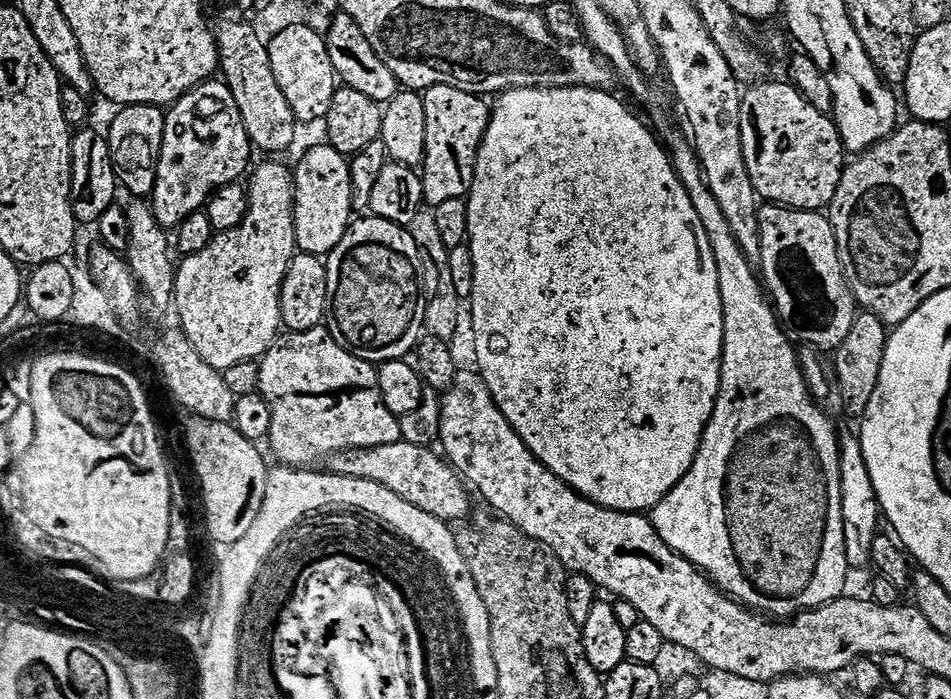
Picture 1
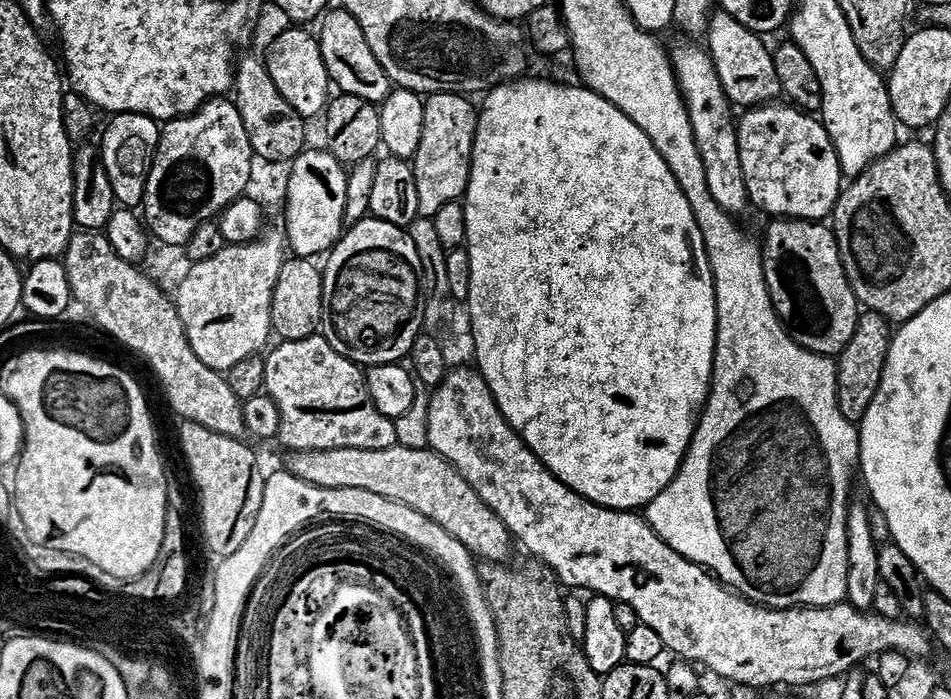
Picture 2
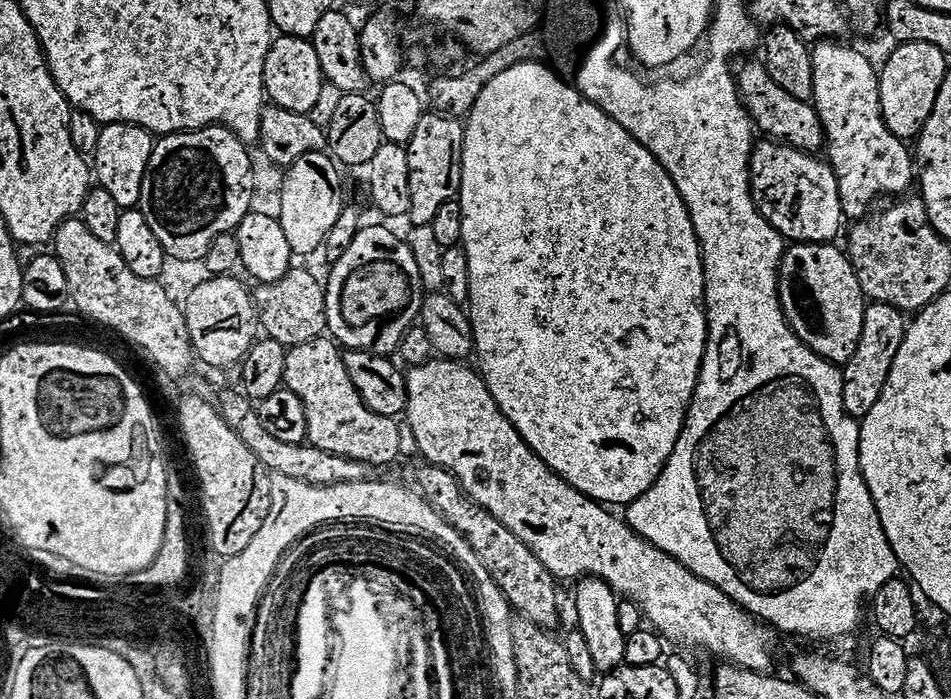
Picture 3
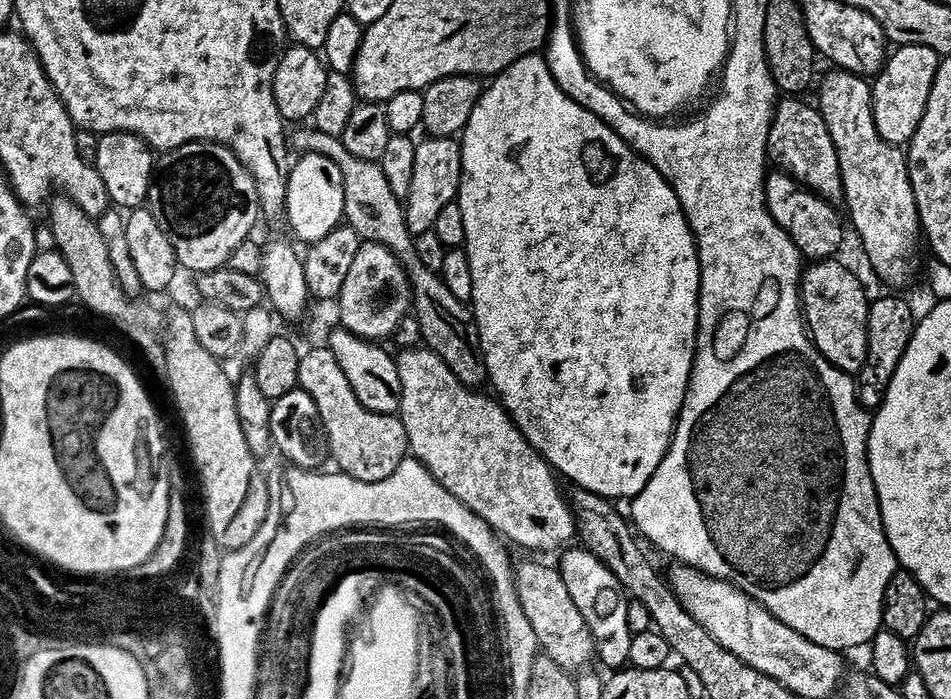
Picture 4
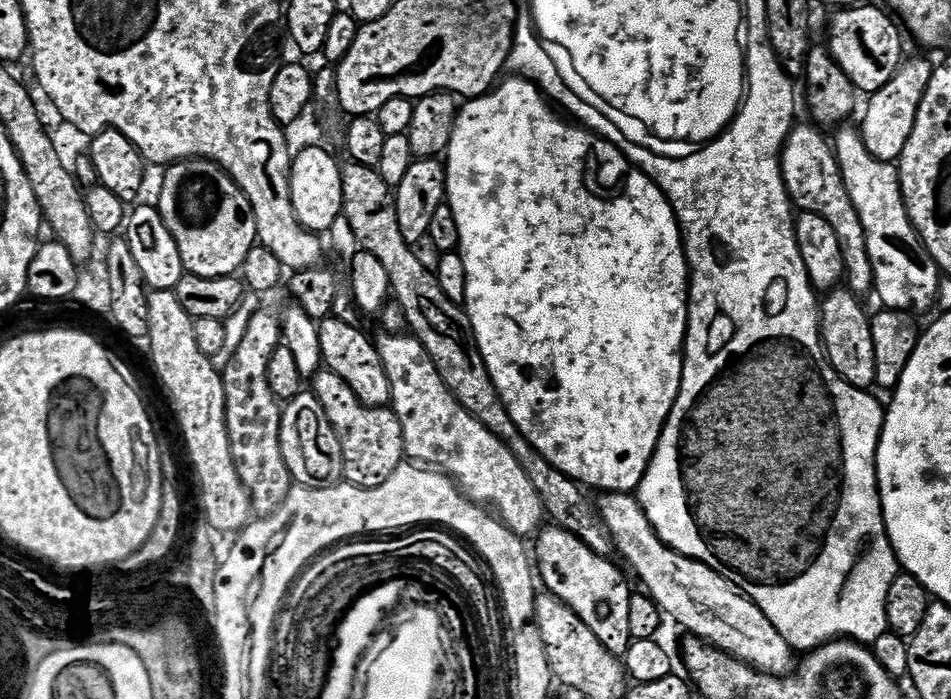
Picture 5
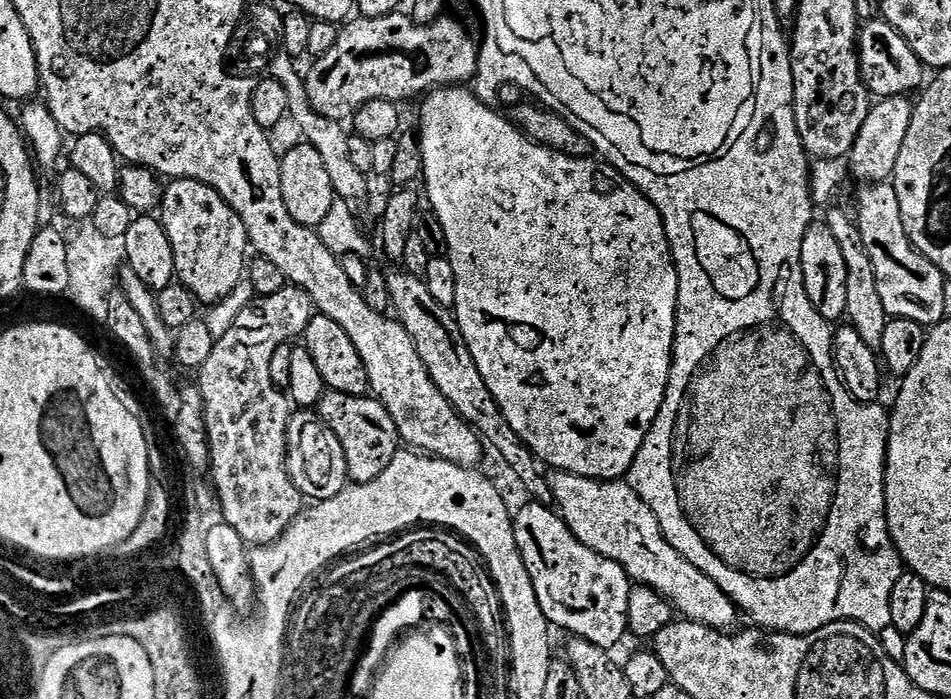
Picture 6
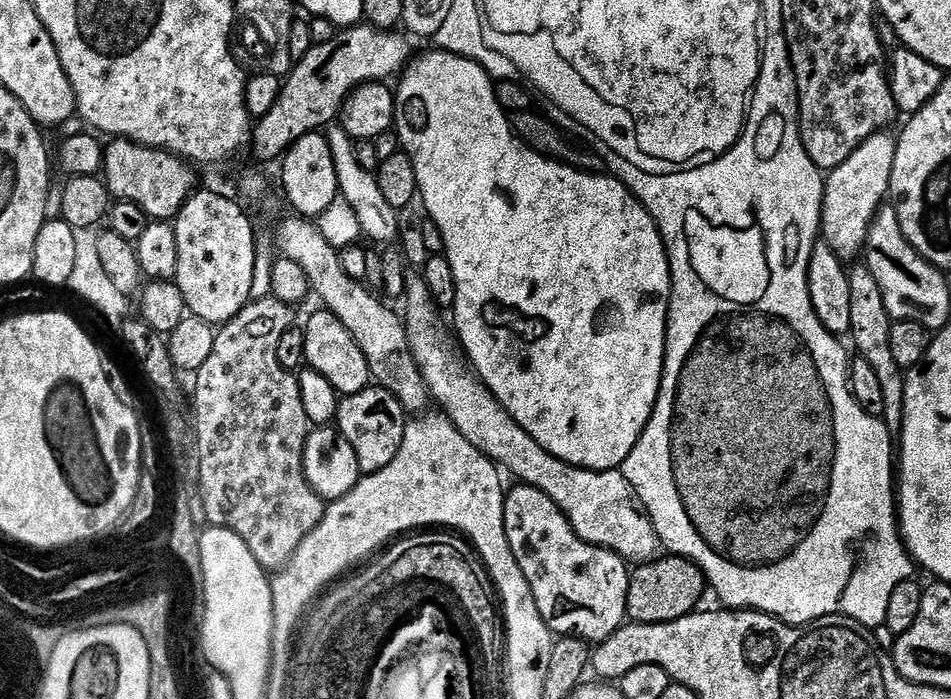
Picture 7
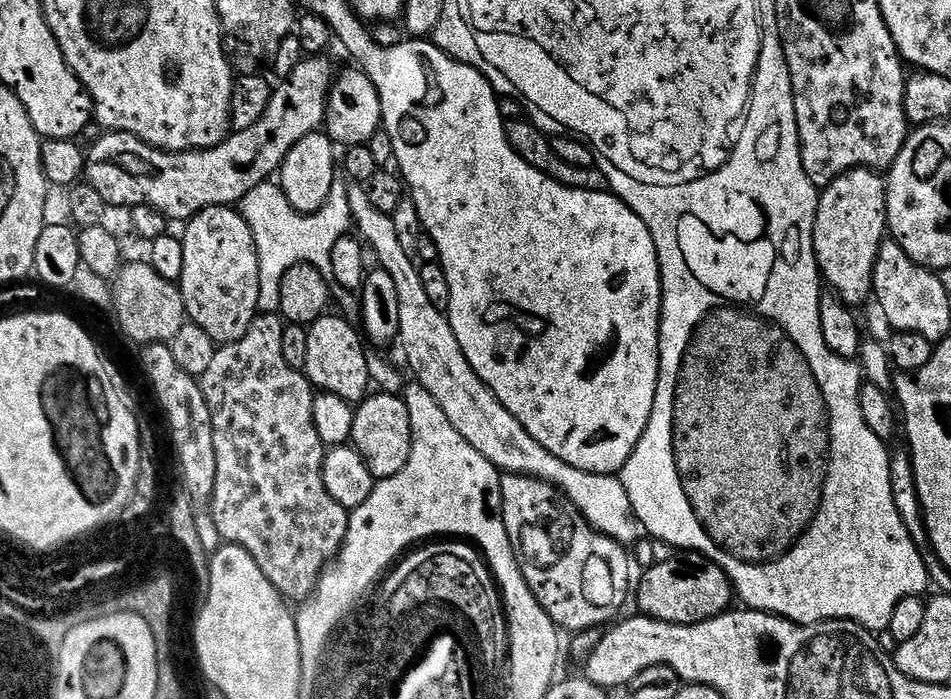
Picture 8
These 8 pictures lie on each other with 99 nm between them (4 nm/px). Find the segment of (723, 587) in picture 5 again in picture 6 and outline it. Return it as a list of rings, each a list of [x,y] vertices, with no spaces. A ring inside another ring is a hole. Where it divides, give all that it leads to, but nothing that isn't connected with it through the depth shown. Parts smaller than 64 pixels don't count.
[[[553,471],[551,475],[547,477],[547,482],[555,507],[562,513],[571,532],[585,546],[607,560],[618,562],[624,567],[629,581],[652,588],[683,619],[717,630],[737,627],[738,609],[731,596],[727,596],[709,576],[670,546],[662,534],[658,518],[631,484],[615,480],[591,480],[569,472]]]

